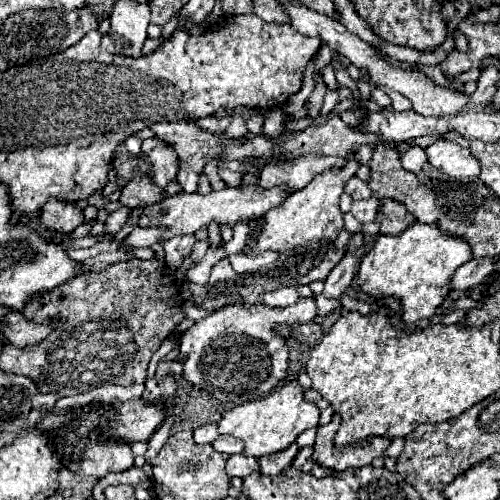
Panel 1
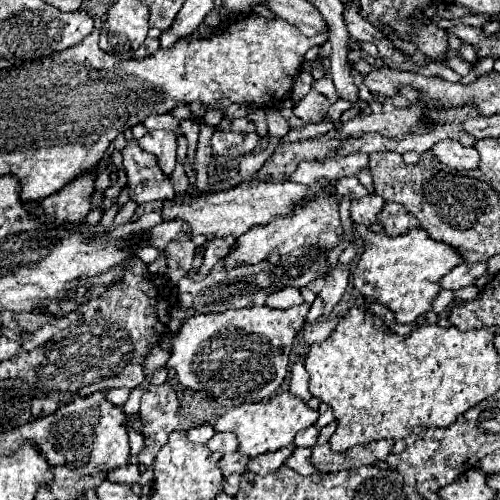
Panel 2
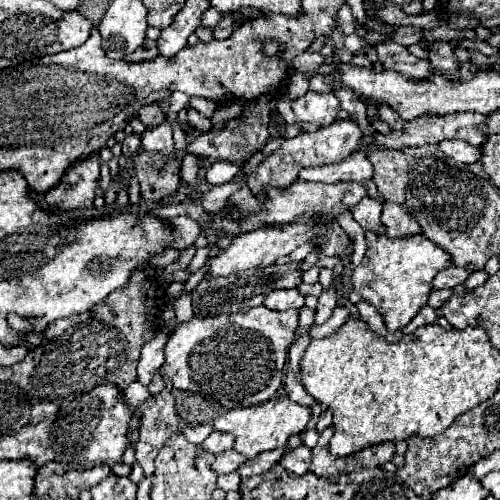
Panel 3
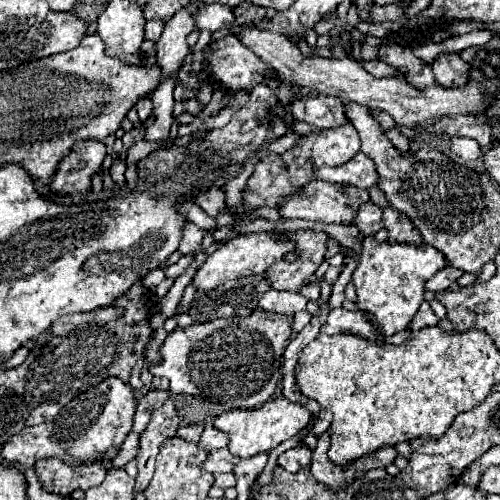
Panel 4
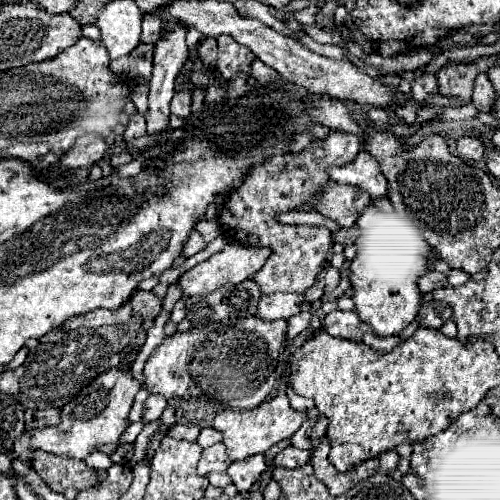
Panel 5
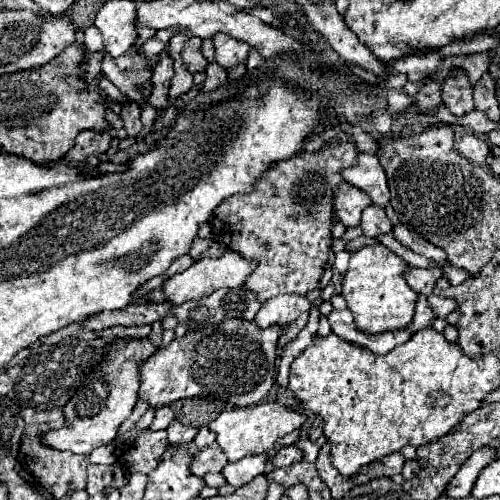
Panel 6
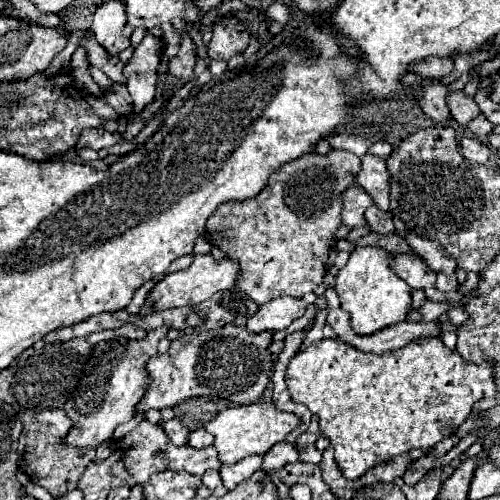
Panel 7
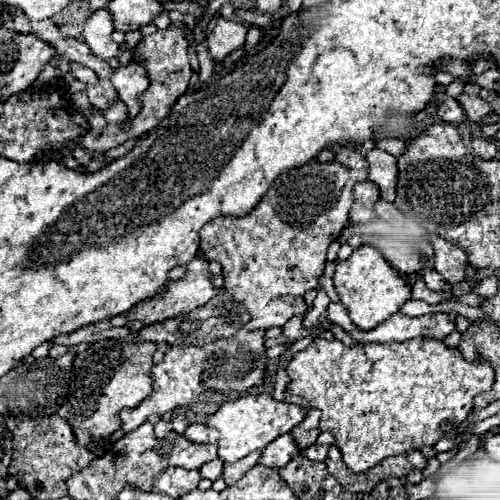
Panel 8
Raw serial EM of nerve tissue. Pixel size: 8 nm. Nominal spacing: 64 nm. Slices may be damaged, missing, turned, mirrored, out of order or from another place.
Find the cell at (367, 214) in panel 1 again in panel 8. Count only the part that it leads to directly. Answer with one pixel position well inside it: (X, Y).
(386, 211)

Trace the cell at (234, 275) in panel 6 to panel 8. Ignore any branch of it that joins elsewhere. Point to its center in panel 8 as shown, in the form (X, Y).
(183, 297)

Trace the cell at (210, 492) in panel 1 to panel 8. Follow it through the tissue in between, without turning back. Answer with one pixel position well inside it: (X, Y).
(175, 481)

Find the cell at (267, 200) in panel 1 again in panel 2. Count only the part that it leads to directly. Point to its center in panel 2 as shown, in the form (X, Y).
(225, 213)

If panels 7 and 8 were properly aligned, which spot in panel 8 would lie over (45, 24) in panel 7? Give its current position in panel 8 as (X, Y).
(41, 31)

